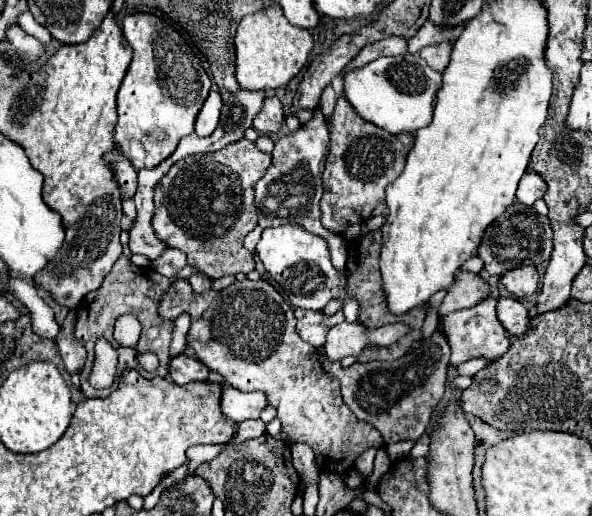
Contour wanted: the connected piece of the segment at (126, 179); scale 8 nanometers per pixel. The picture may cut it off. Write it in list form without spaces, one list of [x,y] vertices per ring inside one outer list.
[[[117,152],[107,154],[107,160],[113,164],[115,178],[117,178],[119,188],[121,188],[121,196],[123,198],[133,196],[135,194],[135,188],[137,188],[137,172],[131,166],[131,162],[125,156],[119,156]]]

